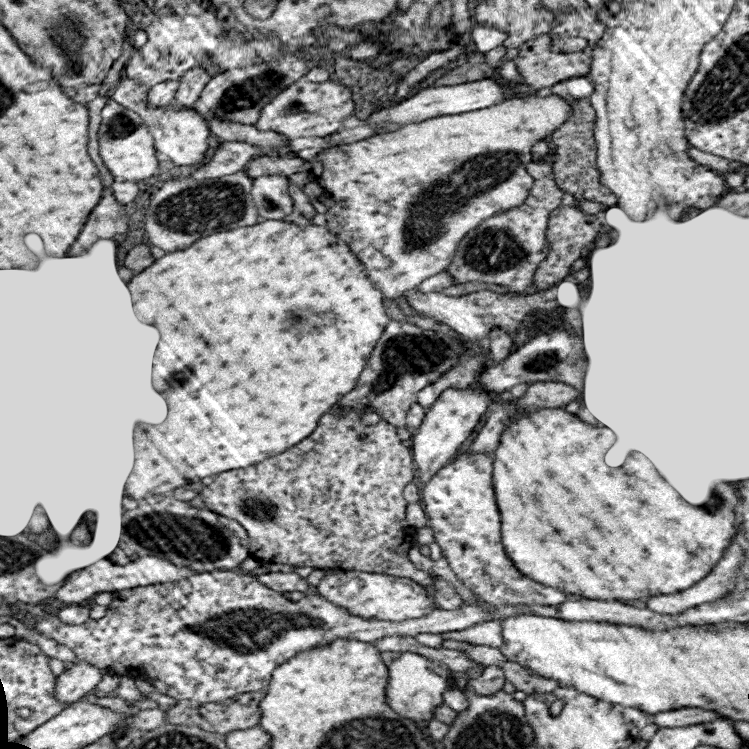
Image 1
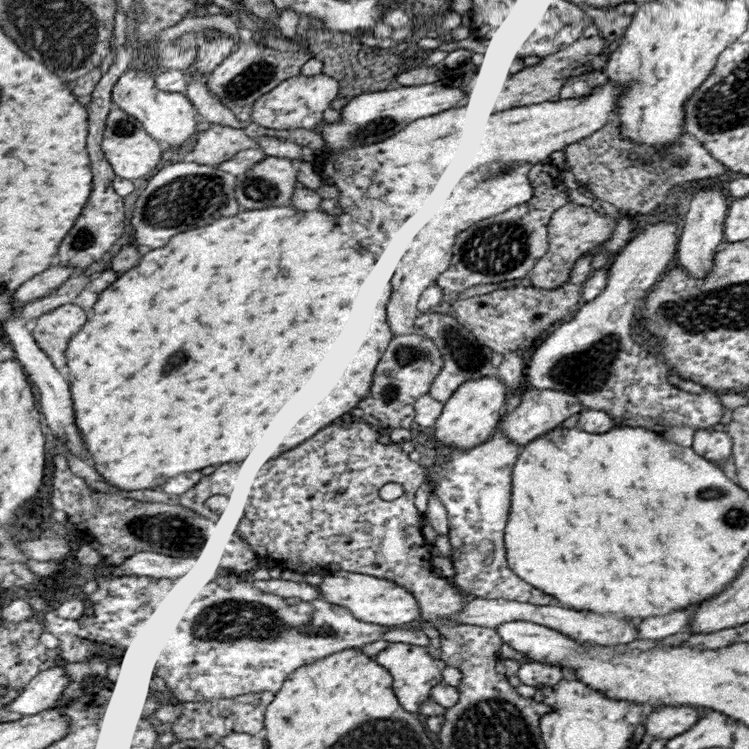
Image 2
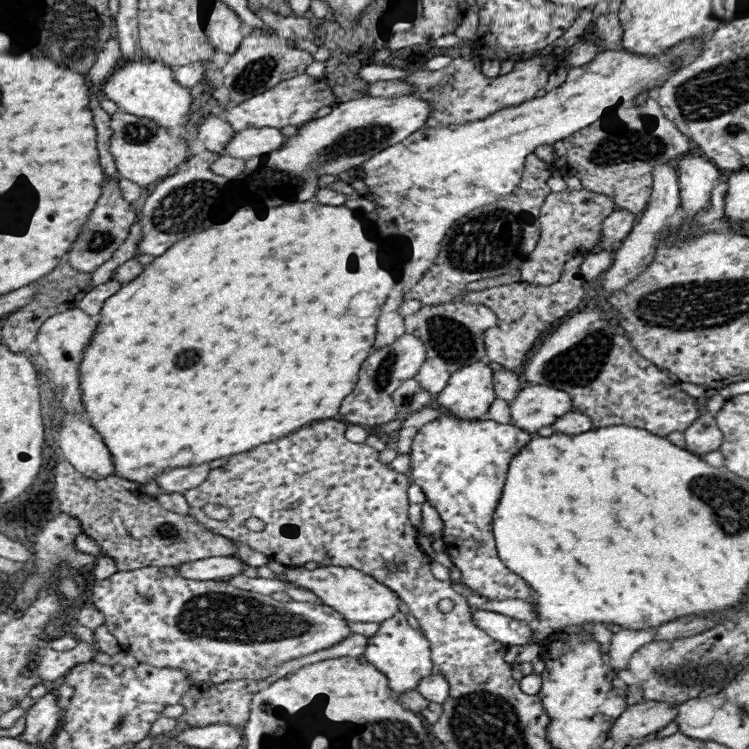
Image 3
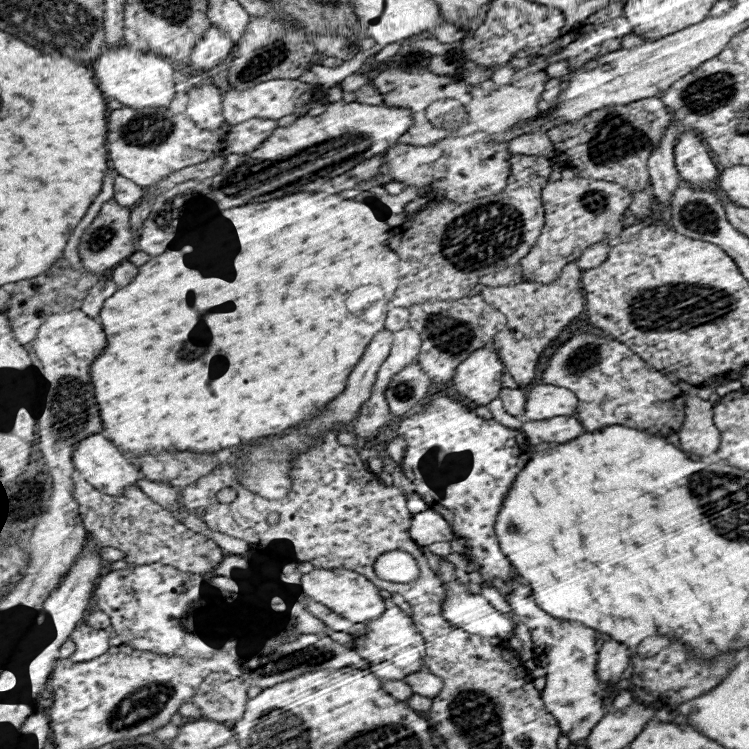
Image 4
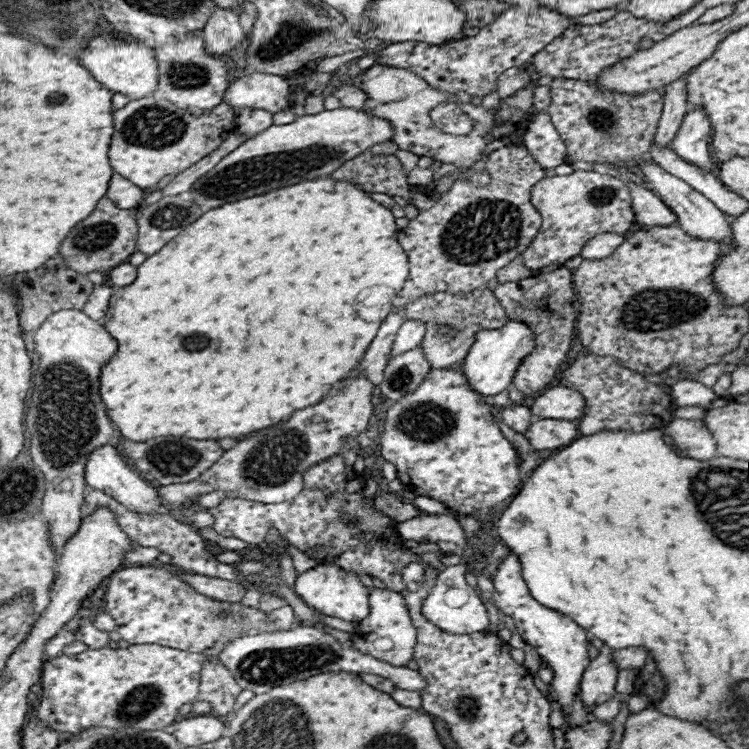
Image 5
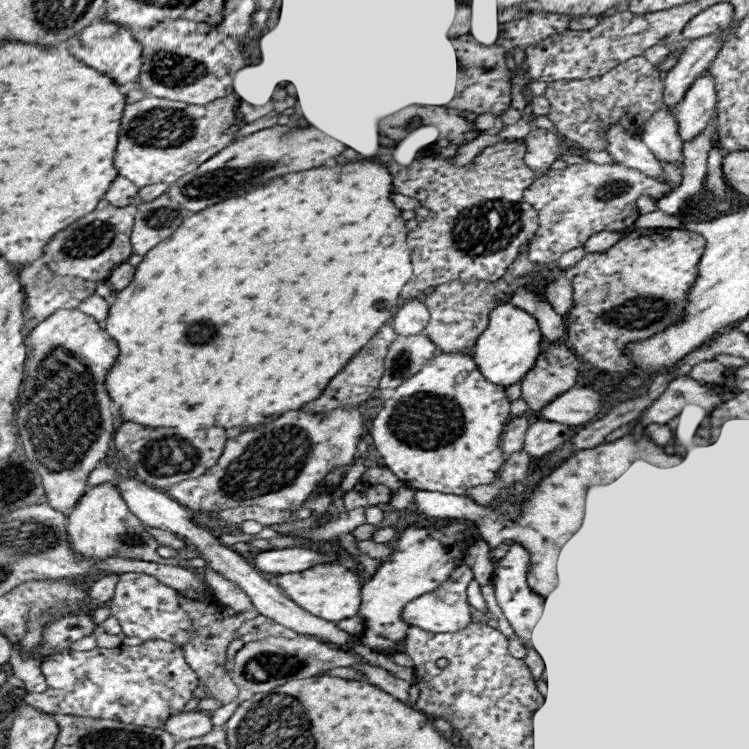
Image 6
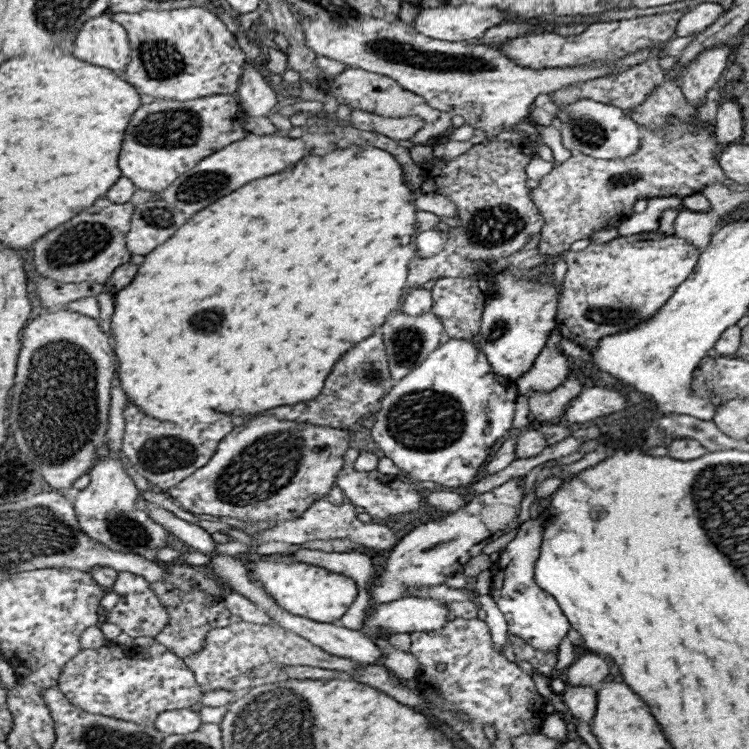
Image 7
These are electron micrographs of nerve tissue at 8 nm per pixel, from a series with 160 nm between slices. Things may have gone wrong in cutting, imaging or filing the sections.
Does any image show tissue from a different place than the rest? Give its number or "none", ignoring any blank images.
none

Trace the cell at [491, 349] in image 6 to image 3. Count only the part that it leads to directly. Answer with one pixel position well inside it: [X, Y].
[469, 392]

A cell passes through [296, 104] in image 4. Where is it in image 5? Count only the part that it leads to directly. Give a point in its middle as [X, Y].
[265, 92]

